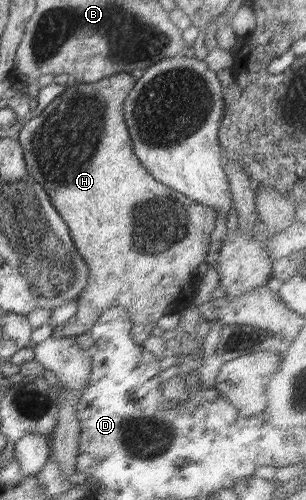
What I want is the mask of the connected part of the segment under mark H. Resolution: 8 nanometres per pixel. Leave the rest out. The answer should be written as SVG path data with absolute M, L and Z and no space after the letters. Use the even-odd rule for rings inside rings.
M128 72L109 76L97 83L78 82L71 85L69 80L70 87L58 95L40 115L18 128L16 137L22 146L28 172L46 189L52 205L69 227L78 253L90 269L88 285L76 299L78 313L84 313L82 317L94 315L94 319L98 320L104 310L120 305L114 301L132 301L124 305L132 305L132 311L138 311L142 317L150 317L150 323L136 323L133 327L136 332L133 341L142 344L152 335L160 317L173 312L181 313L191 303L199 280L193 272L200 263L205 262L216 213L212 209L201 208L196 200L154 179L134 154L129 129L123 117L123 104L136 83L137 80ZM154 279L164 285L164 307L158 307L158 303L144 307L146 291L142 297L142 285L144 289L150 289L150 281Z

